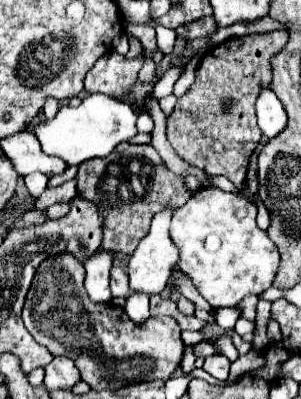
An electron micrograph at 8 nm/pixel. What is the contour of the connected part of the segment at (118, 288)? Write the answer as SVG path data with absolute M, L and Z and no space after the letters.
M114 267L110 273L110 289L114 297L128 297L128 275L120 267Z

